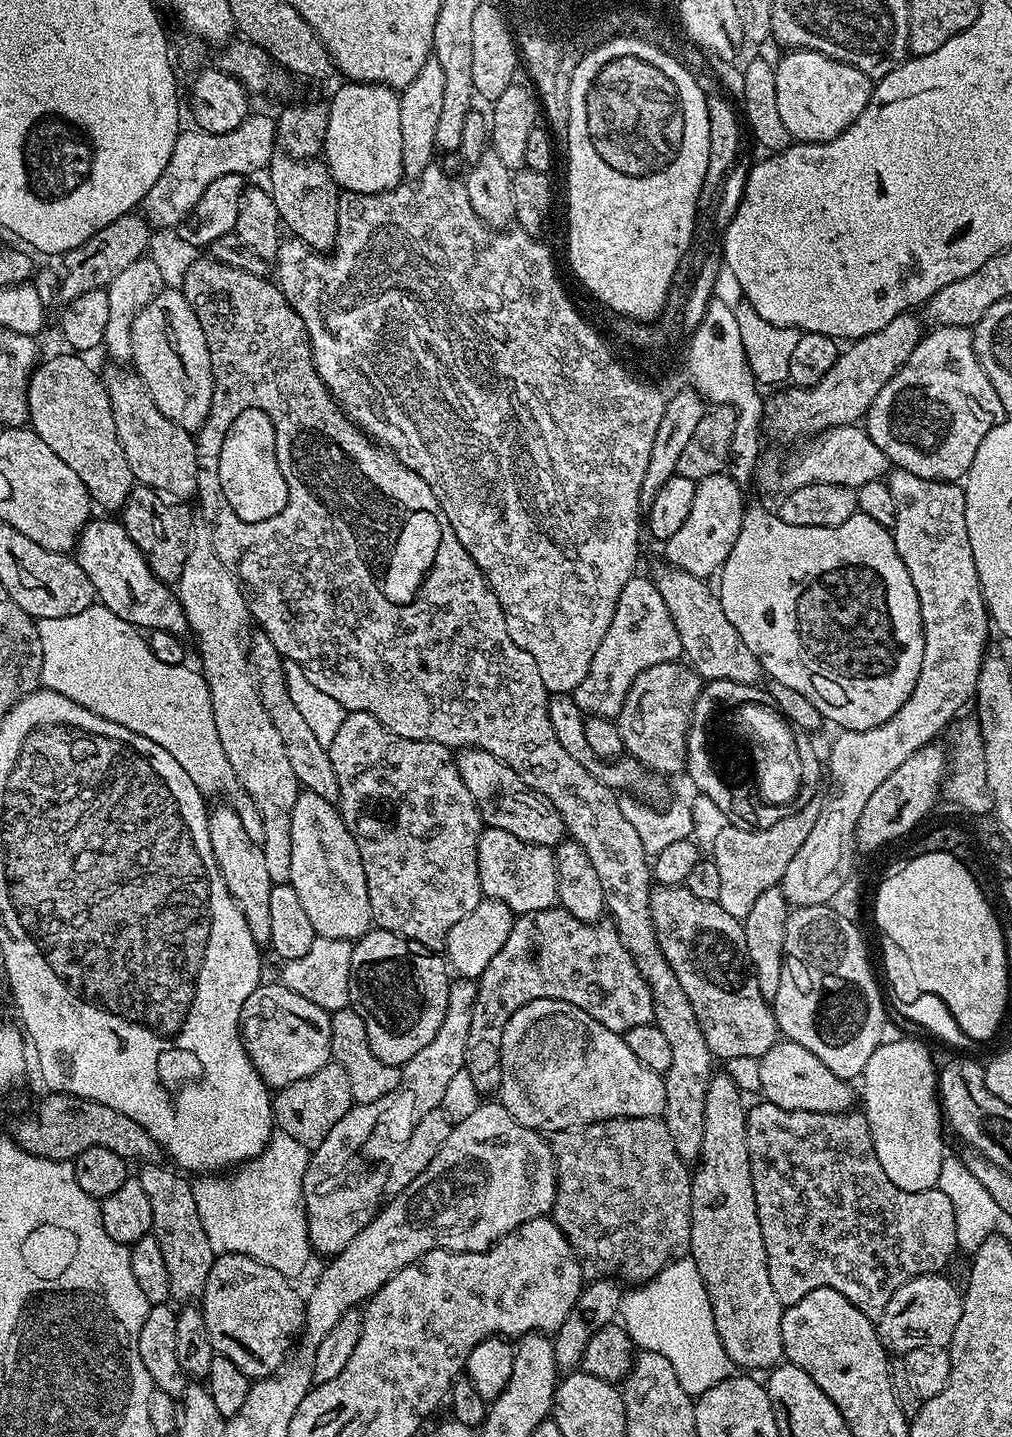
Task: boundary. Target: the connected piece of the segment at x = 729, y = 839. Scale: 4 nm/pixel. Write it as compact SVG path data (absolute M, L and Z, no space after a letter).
M811 803L802 809L789 811L769 828L753 830L723 826L717 830L710 858L718 866L718 875L722 878L722 894L718 903L726 914L744 921L746 914L750 914L750 906L754 906L754 898L758 898L762 890L779 885L782 874L786 874L786 866L790 866L790 858L794 858L794 854L798 854L798 846L806 842L806 834L810 834L814 818L818 818L819 813L819 807Z

